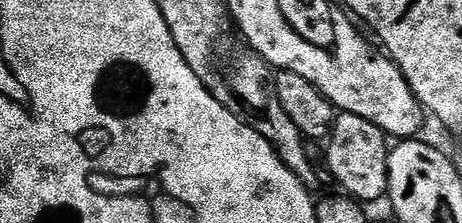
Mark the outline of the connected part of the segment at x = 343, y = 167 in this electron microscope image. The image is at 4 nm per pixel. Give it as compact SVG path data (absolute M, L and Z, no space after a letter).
M338 113L333 119L333 129L327 139L329 151L325 154L324 165L335 176L337 186L350 198L362 204L377 202L389 193L388 156L391 142L387 135L371 124L371 120L363 120L363 116Z

